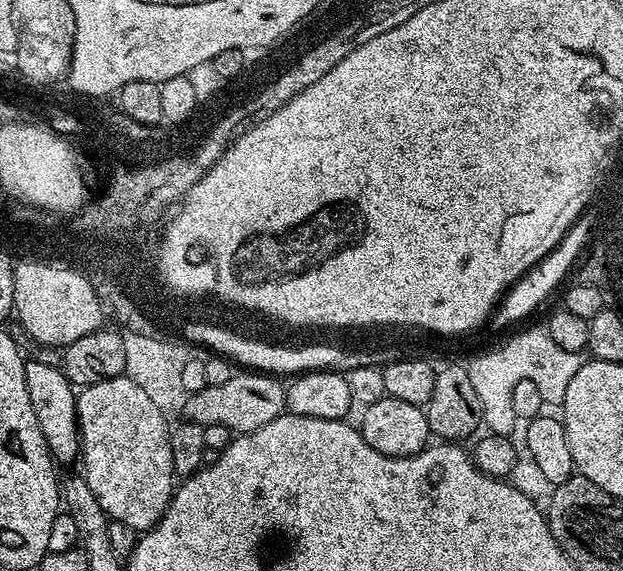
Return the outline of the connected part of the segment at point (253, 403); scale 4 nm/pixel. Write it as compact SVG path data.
M237 372L219 387L207 385L199 392L188 395L183 409L188 421L203 427L223 424L234 435L249 434L252 430L263 428L263 424L271 424L271 420L284 413L285 386L282 379L264 372Z

